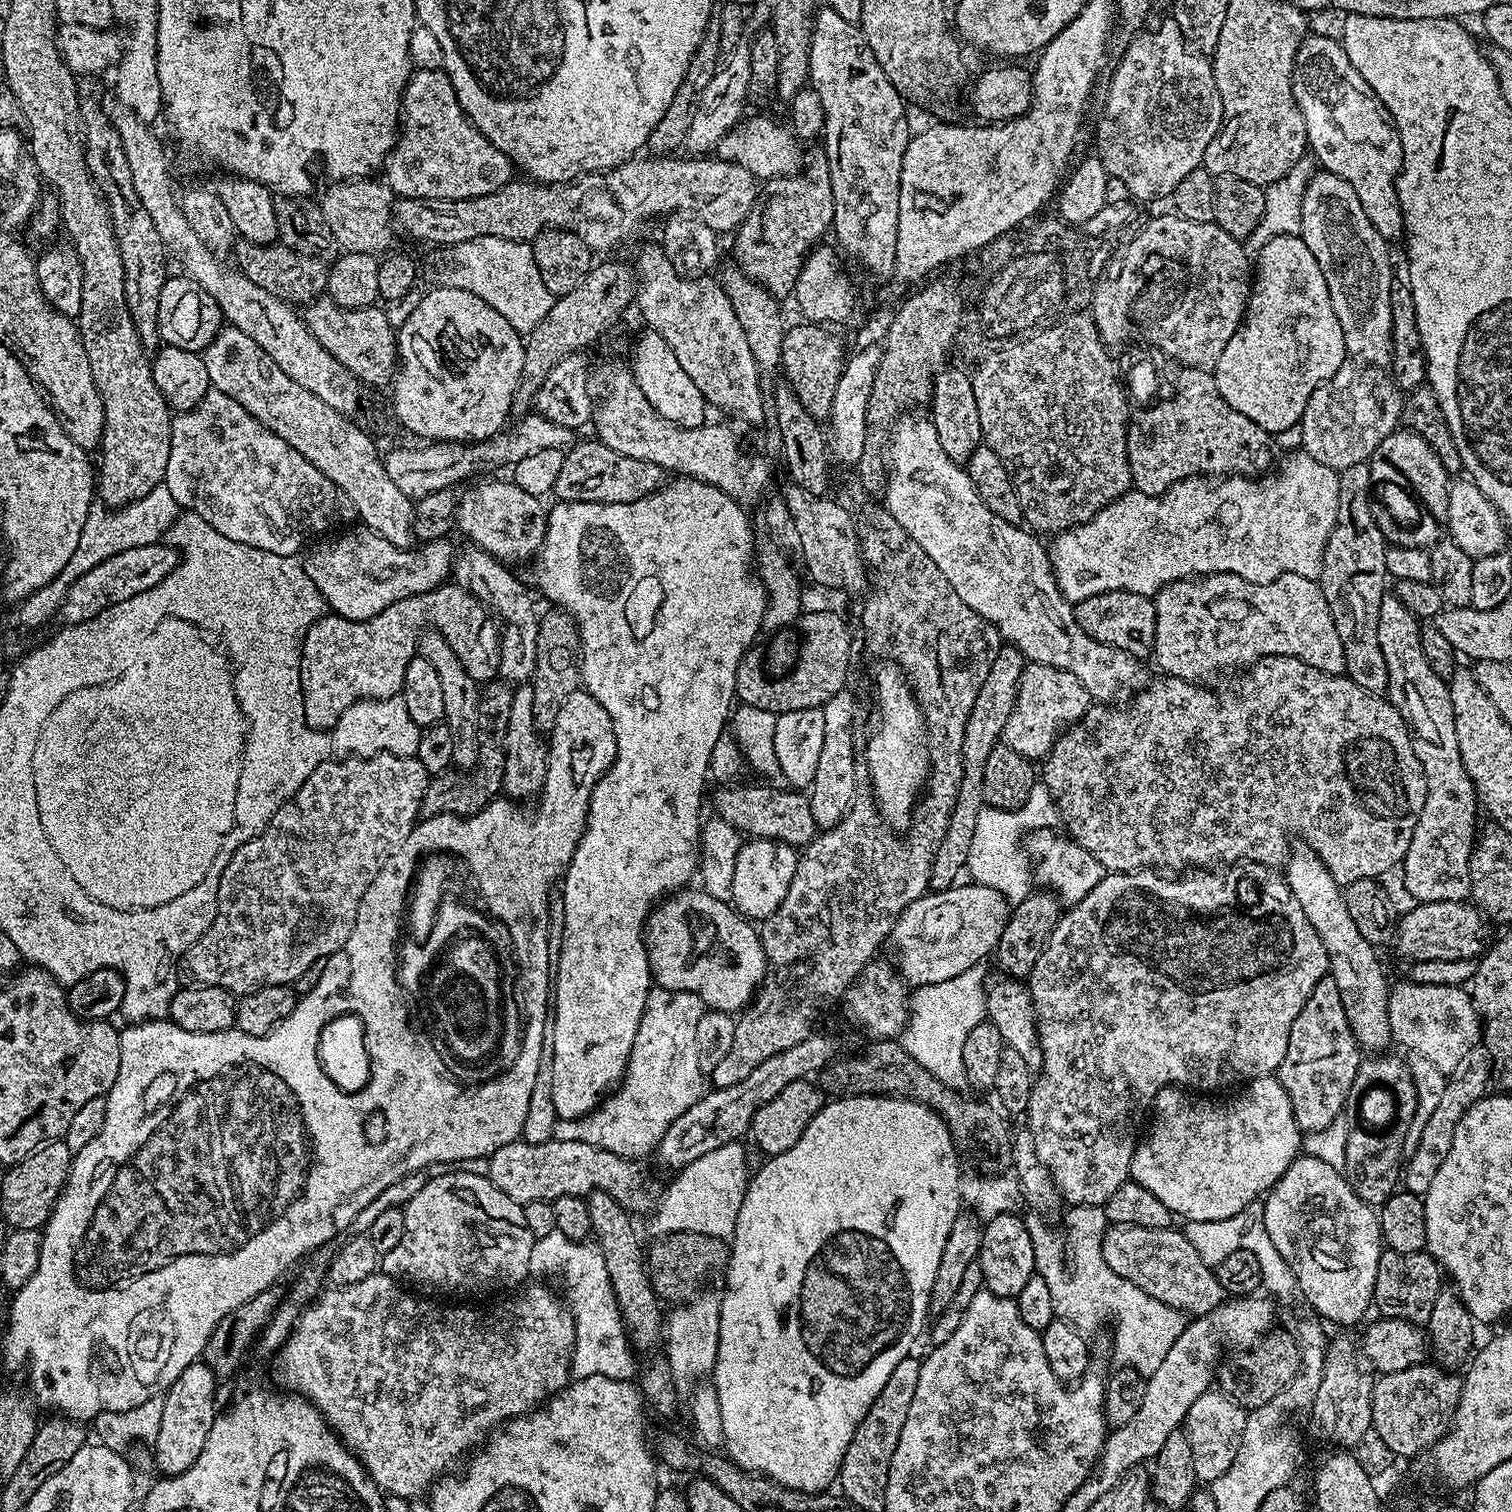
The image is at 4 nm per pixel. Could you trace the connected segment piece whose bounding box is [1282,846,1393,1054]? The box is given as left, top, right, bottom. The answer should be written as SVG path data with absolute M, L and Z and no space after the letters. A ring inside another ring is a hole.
M1299 847L1291 849L1293 852L1287 857L1282 875L1294 898L1298 898L1302 914L1310 918L1310 926L1314 926L1318 938L1322 938L1322 946L1326 946L1328 971L1338 986L1338 994L1342 994L1342 1010L1346 1010L1346 1022L1350 1022L1357 1044L1365 1053L1383 1053L1387 1049L1384 1047L1393 1043L1388 1017L1390 983L1384 977L1384 968L1376 957L1377 949L1362 938L1358 926L1354 926L1350 919L1341 885L1337 884L1311 848Z

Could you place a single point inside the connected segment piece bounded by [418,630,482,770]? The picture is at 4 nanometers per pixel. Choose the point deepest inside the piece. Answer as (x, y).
(462, 714)

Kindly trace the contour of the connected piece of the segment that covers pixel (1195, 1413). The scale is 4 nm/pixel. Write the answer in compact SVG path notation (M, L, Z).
M1217 1390L1204 1392L1194 1406L1190 1406L1188 1417L1182 1428L1188 1433L1190 1451L1194 1454L1194 1474L1197 1481L1211 1482L1220 1480L1222 1474L1235 1465L1239 1443L1242 1442L1243 1430L1246 1427L1248 1413L1231 1395L1224 1396Z

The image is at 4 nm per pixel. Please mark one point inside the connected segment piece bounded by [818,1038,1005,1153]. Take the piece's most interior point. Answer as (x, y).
(884, 1069)

